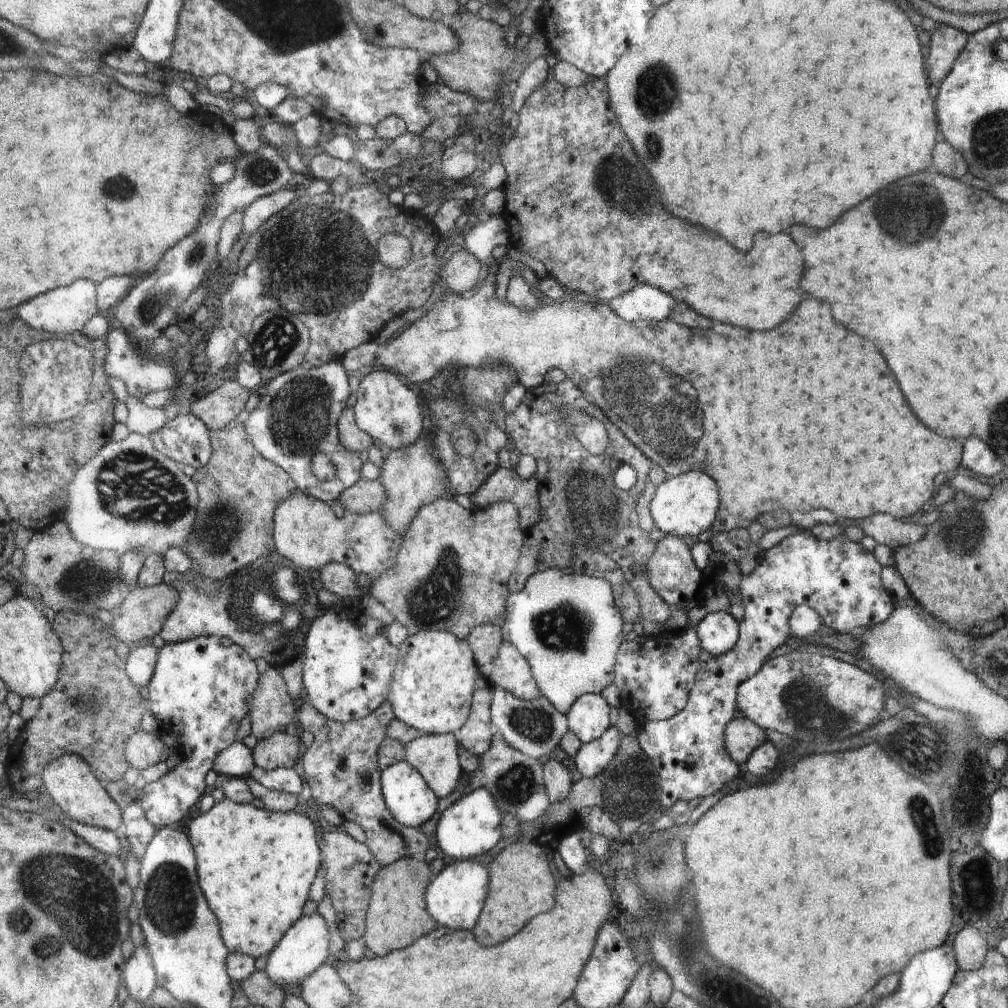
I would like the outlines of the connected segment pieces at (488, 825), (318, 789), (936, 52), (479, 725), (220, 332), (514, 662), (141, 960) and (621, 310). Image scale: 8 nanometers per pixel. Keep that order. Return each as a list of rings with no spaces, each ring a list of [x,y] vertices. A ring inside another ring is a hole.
[[[487,788],[474,789],[441,812],[436,829],[438,850],[440,850],[440,852],[446,852],[446,858],[444,858],[444,860],[451,862],[474,859],[477,856],[486,855],[487,852],[490,852],[490,850],[500,842],[500,839],[504,837],[503,830],[501,829],[502,820],[503,813],[498,807],[498,804],[496,804],[496,800],[494,800],[491,792]]]
[[[388,702],[382,703],[366,718],[350,723],[329,719],[312,704],[304,703],[296,713],[300,731],[314,735],[312,746],[302,756],[312,798],[320,805],[334,807],[344,821],[352,820],[361,826],[366,834],[367,847],[383,865],[428,850],[428,836],[422,834],[420,828],[400,824],[388,810],[383,797],[378,752],[388,737],[389,722],[394,718],[395,713]]]
[[[944,23],[933,31],[931,45],[929,46],[930,56],[928,56],[927,61],[928,70],[931,72],[935,86],[950,74],[955,60],[966,48],[969,38],[968,33]]]
[[[476,687],[474,700],[466,722],[460,728],[460,744],[476,756],[484,755],[491,748],[492,726],[490,726],[490,690]]]
[[[362,183],[360,188],[354,188],[354,190],[348,189],[346,194],[343,195],[334,195],[332,192],[322,193],[321,195],[313,195],[312,197],[300,195],[286,208],[283,208],[282,211],[270,216],[270,218],[265,220],[261,226],[262,227],[260,229],[254,231],[254,234],[252,234],[250,238],[248,238],[248,235],[243,237],[241,243],[246,246],[246,242],[248,242],[248,246],[246,246],[242,252],[237,278],[229,286],[228,290],[223,294],[223,297],[219,302],[222,309],[222,318],[216,323],[216,328],[212,331],[207,344],[207,353],[208,358],[210,358],[209,363],[210,366],[212,366],[212,372],[220,372],[222,368],[230,366],[228,362],[230,362],[232,354],[237,352],[236,342],[238,342],[242,336],[247,338],[253,320],[258,316],[258,314],[252,310],[260,308],[260,306],[254,306],[254,304],[256,304],[256,298],[258,298],[258,302],[260,302],[262,298],[276,300],[280,306],[284,306],[284,308],[286,308],[284,309],[286,312],[288,312],[287,310],[294,310],[294,312],[290,312],[290,320],[292,320],[292,316],[296,314],[296,318],[299,318],[309,330],[310,346],[306,351],[304,364],[307,366],[319,367],[327,362],[342,359],[351,348],[356,348],[356,346],[360,346],[360,344],[368,344],[369,341],[376,341],[378,334],[380,334],[380,330],[388,324],[389,320],[401,317],[405,312],[412,312],[412,309],[420,308],[428,300],[428,298],[430,298],[434,285],[439,281],[438,272],[440,272],[442,260],[439,260],[434,255],[434,250],[440,241],[440,232],[433,223],[433,219],[426,218],[419,214],[418,211],[406,208],[403,205],[392,204],[392,196],[387,194],[387,190],[376,185]],[[386,233],[396,233],[405,236],[410,241],[412,249],[411,261],[404,266],[404,268],[391,269],[380,262],[380,254],[378,254],[378,240],[380,240],[380,237],[384,236]]]
[[[506,641],[500,645],[496,658],[484,671],[483,677],[525,701],[538,699],[542,695],[527,659],[515,645]]]
[[[147,945],[135,949],[125,968],[124,980],[130,998],[148,1002],[160,986],[152,953]]]
[[[641,284],[626,295],[610,300],[609,307],[624,320],[666,320],[672,312],[674,298],[658,288]]]

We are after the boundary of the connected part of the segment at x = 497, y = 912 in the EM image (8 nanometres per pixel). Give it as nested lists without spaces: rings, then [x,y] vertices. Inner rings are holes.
[[[518,841],[508,844],[488,866],[489,873],[492,874],[489,894],[472,932],[475,939],[480,940],[480,944],[496,946],[524,928],[532,916],[552,910],[555,907],[557,888],[554,886],[554,876],[550,872],[546,856],[532,854],[526,844]]]

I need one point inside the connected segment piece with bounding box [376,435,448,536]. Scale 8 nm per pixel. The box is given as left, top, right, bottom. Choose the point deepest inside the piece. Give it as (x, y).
(411, 476)

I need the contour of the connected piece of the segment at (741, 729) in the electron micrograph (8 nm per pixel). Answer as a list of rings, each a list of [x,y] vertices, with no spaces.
[[[736,717],[727,724],[727,752],[738,764],[746,764],[756,748],[765,743],[764,740],[766,740],[766,731],[760,730],[759,725],[748,717]]]

